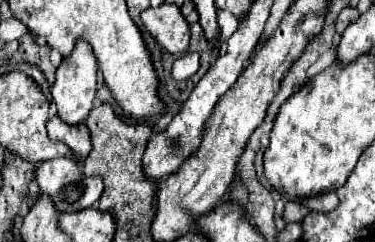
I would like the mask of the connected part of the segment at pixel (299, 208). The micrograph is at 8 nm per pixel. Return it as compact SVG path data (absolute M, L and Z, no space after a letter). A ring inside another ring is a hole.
M287 201L283 219L285 219L285 221L303 221L309 213L311 213L311 209L307 209L305 205L301 205L301 203L297 203L297 201Z

